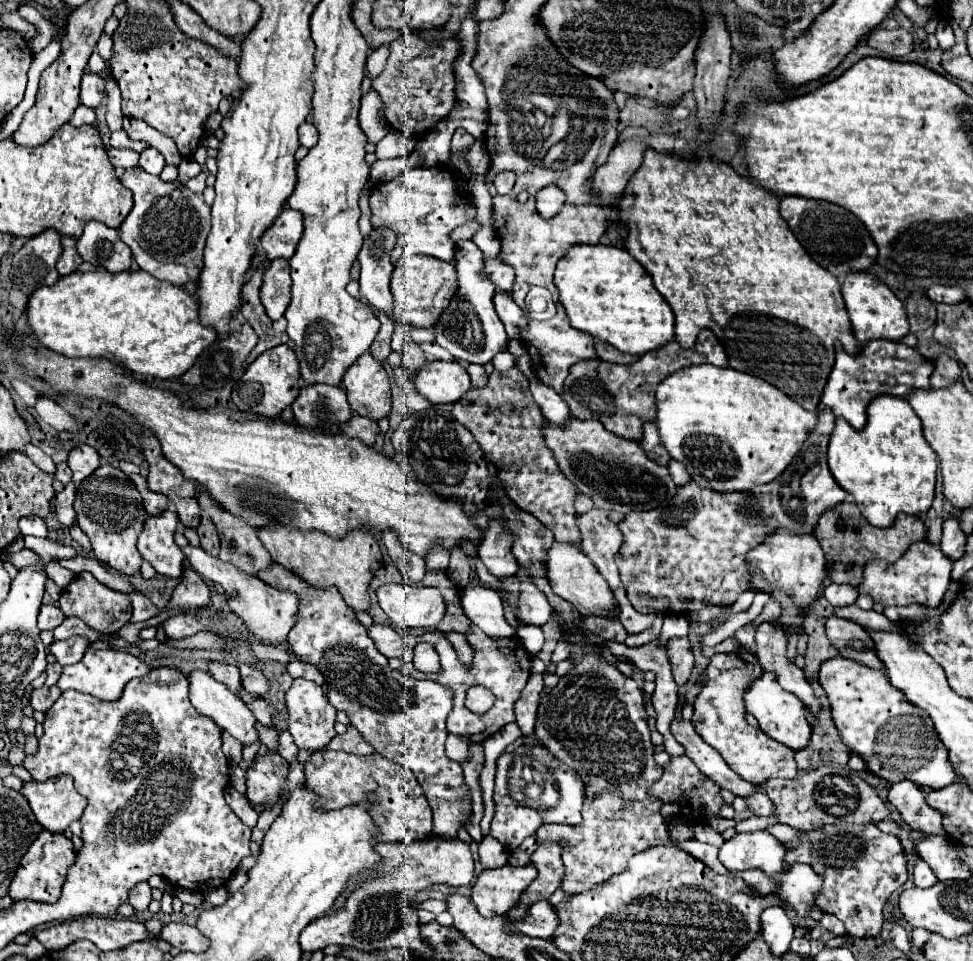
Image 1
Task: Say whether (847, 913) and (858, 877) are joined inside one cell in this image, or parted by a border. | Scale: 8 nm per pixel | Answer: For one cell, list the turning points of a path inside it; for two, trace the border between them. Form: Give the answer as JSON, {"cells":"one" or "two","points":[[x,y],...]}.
{"cells":"one","points":[[842,900]]}

